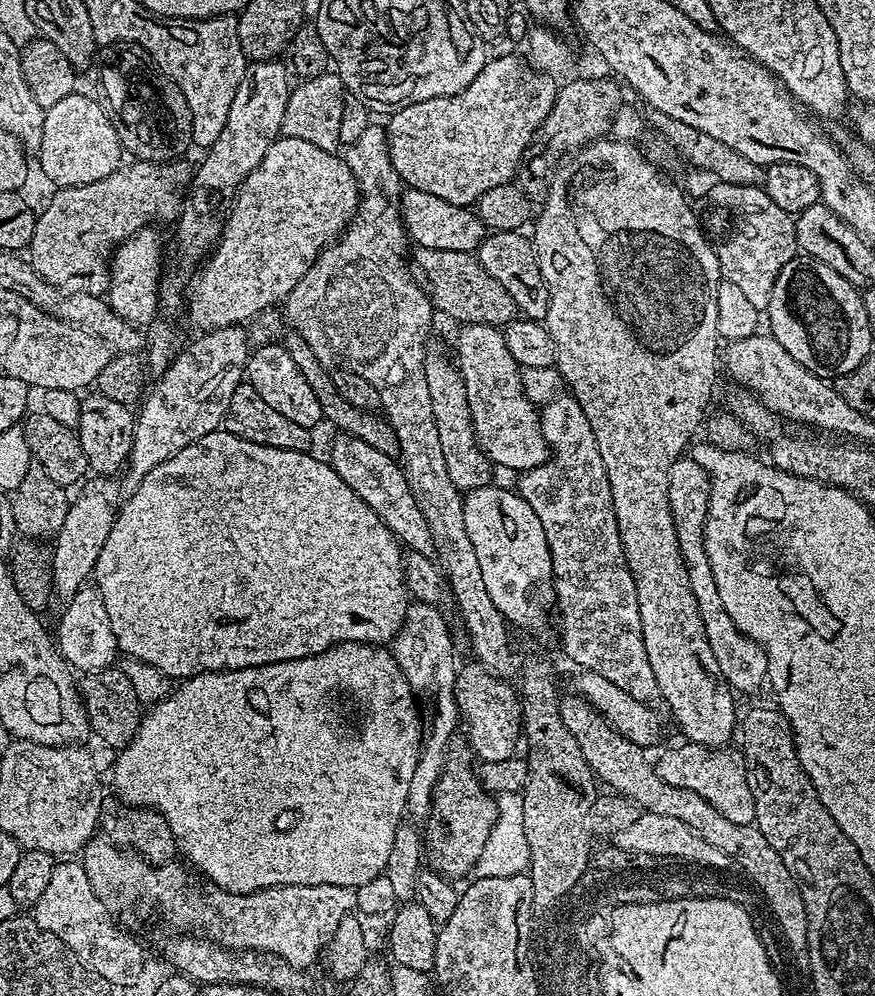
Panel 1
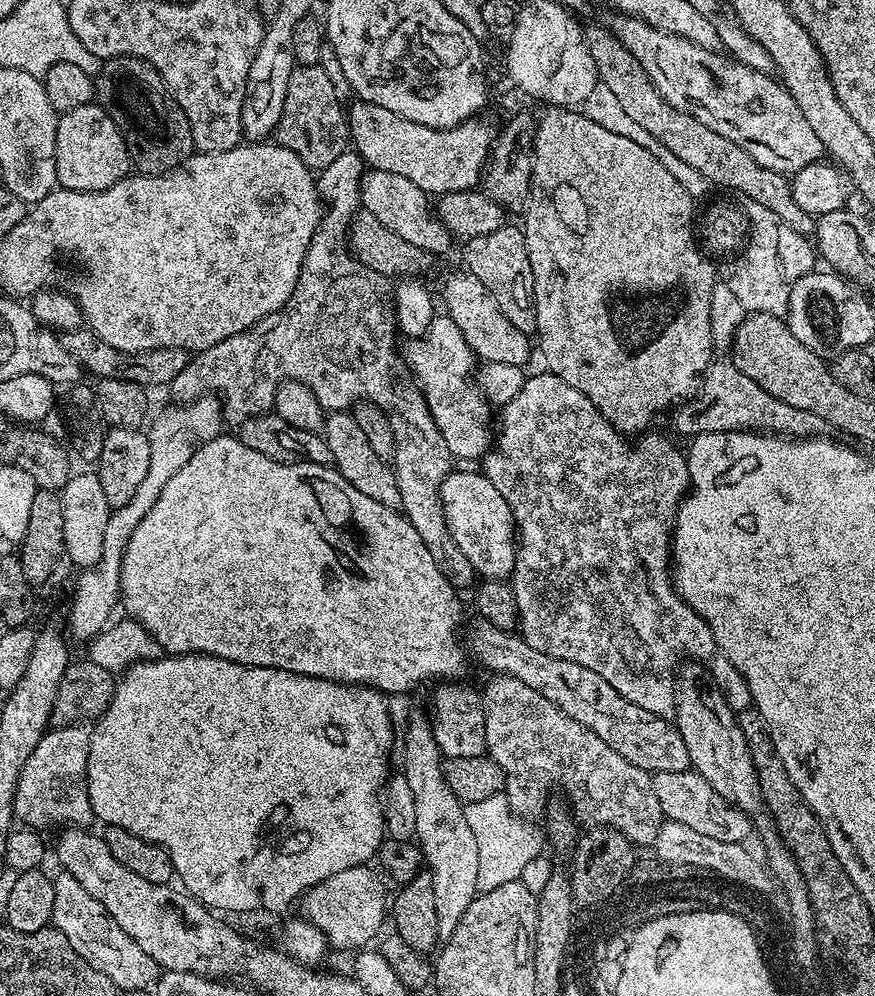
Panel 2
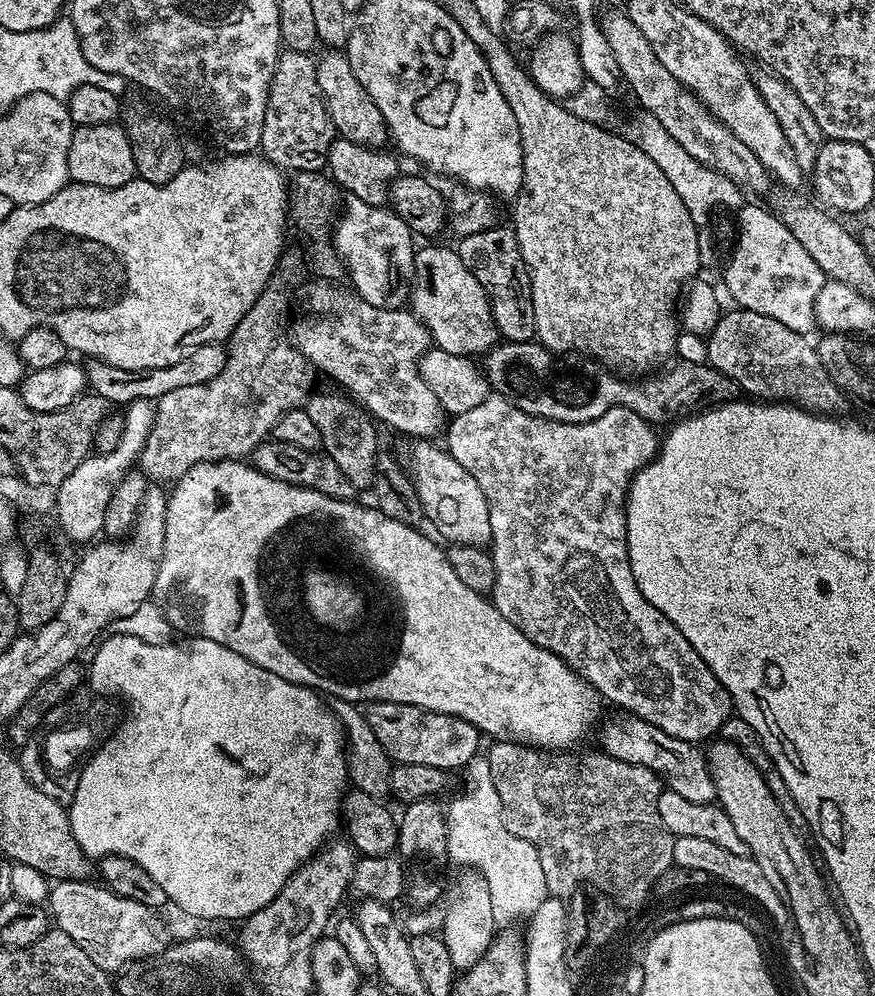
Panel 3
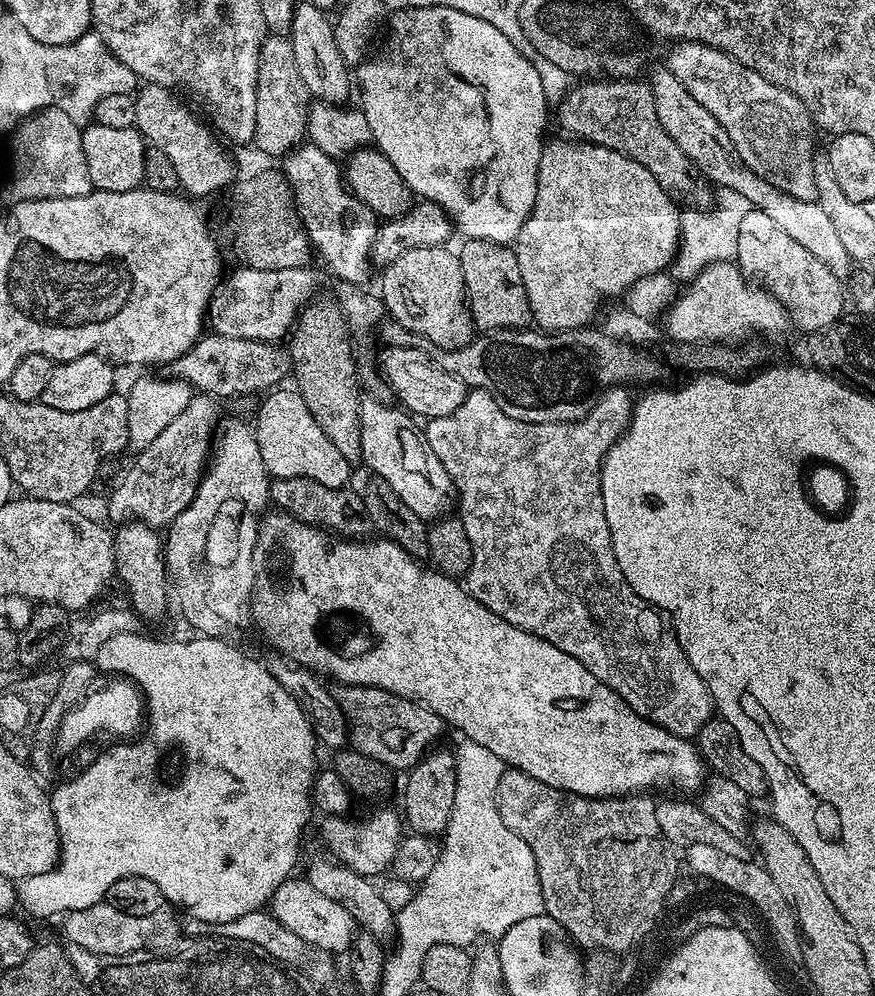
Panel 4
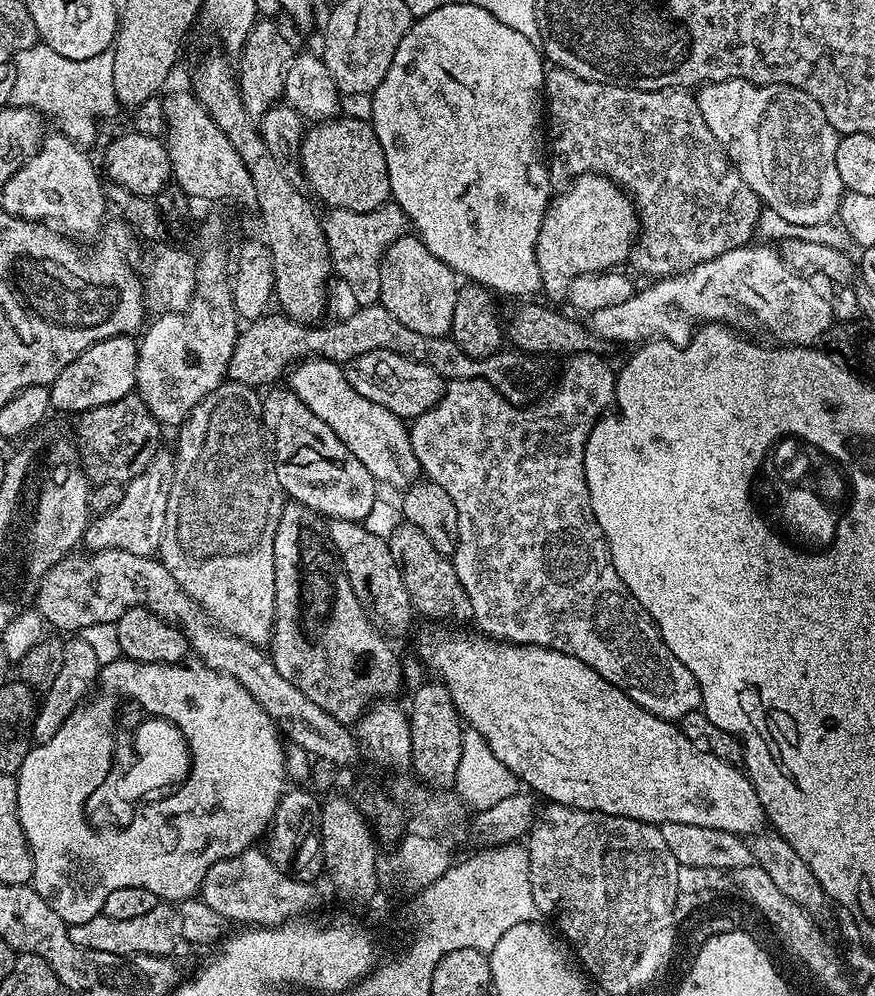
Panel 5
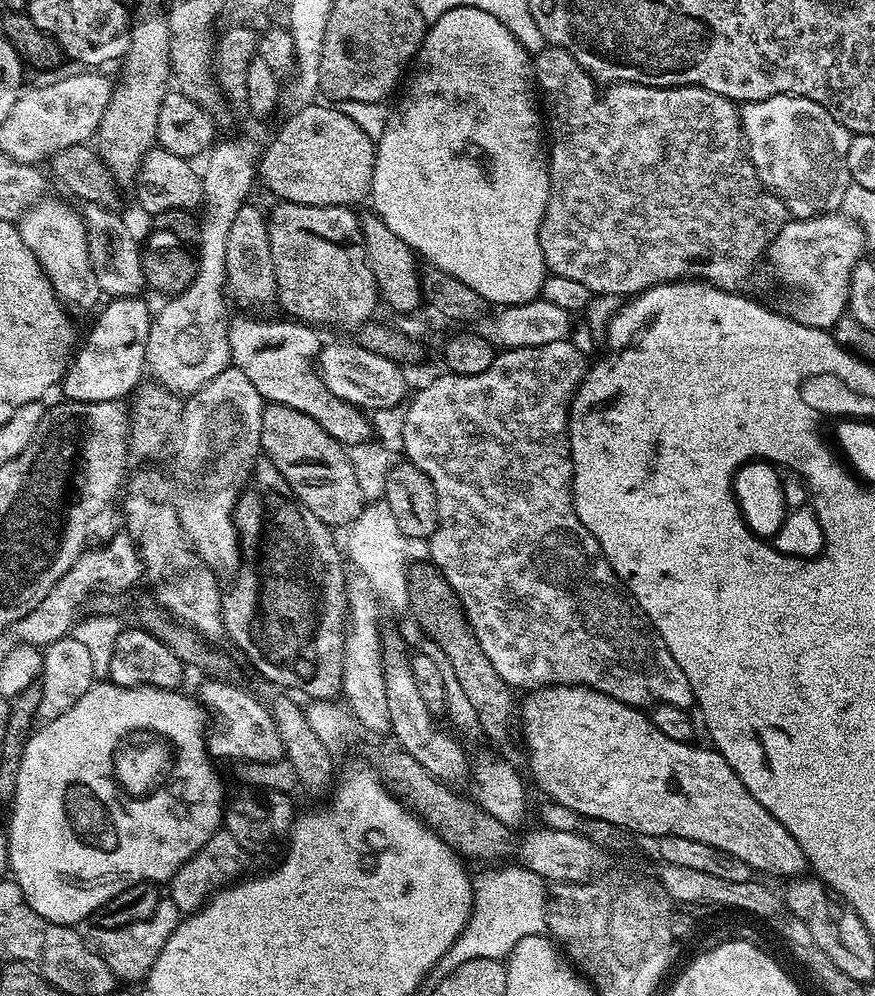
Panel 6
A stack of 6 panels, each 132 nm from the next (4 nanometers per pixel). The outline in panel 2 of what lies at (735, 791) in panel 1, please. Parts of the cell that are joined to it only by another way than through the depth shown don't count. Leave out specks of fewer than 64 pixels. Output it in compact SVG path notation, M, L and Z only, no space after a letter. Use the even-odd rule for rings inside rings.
M696 771L658 772L653 775L652 781L664 820L682 822L682 826L691 826L693 830L698 830L698 834L718 838L718 842L744 844L753 835L753 817L726 802L726 798L722 798L722 794L718 794L718 790L714 790L714 786L710 786L710 782L706 782L706 778L699 776Z

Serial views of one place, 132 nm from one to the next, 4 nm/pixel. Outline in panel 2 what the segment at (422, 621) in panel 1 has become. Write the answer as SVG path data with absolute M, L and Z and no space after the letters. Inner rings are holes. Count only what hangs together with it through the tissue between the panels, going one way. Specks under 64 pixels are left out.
M427 715L414 717L404 732L402 774L406 778L406 782L410 782L410 790L414 793L414 811L418 818L414 840L424 854L423 863L426 865L427 871L432 874L434 906L438 913L438 930L441 937L447 938L450 934L454 934L458 922L462 922L462 916L466 914L470 902L478 894L481 885L478 882L478 841L475 840L474 833L470 830L470 822L466 822L465 805L447 785L443 766L444 760L440 754L440 747L432 733L431 719Z

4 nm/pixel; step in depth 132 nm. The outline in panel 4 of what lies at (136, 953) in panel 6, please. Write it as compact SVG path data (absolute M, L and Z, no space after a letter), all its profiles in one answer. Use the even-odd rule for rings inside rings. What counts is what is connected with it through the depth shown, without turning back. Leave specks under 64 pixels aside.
M106 902L86 906L67 913L63 917L64 932L72 939L71 943L78 948L85 948L94 954L130 954L131 952L158 952L175 948L182 939L180 924L176 921L177 913L172 910L161 910L154 914L126 914L114 910Z

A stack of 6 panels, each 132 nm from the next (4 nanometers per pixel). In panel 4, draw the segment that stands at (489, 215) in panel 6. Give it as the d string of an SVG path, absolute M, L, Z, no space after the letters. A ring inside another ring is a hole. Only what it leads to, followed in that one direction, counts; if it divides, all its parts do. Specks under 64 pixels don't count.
M430 6L429 8L401 8L393 11L390 16L390 24L392 20L392 33L388 36L388 41L384 44L384 49L375 56L369 55L364 63L358 68L358 96L360 92L359 107L366 114L366 122L370 122L370 130L372 131L372 144L380 149L382 155L390 162L390 166L394 166L394 170L398 170L398 174L402 178L402 182L406 182L406 186L411 190L413 197L419 198L421 201L437 204L442 206L442 210L451 218L455 231L461 232L461 237L470 240L489 240L495 244L511 245L520 236L526 218L530 214L530 210L536 201L538 194L538 170L540 169L540 159L542 158L542 150L546 143L546 135L544 136L544 127L548 124L548 109L550 103L545 94L542 92L542 81L538 76L538 70L535 68L531 59L528 59L519 52L514 46L514 42L510 42L510 38L506 38L506 34L502 34L502 30L498 30L494 26L490 26L490 22L482 22L482 18L474 18L474 14L462 14L462 10L450 10L446 6Z

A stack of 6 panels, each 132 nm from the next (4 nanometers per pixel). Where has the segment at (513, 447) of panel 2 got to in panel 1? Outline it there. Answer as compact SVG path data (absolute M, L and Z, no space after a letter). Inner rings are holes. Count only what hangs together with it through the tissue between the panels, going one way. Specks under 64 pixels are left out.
M561 394L557 399L543 405L541 409L540 422L543 436L549 446L551 455L542 466L532 468L530 471L521 475L521 482L518 485L520 496L526 502L530 503L534 514L538 515L539 521L542 522L542 528L546 530L546 538L548 545L552 550L552 570L554 573L554 583L556 585L556 603L558 605L558 613L560 612L560 644L564 647L564 652L579 666L583 671L593 672L594 674L602 674L602 678L607 678L609 682L614 682L614 686L618 686L622 690L626 690L626 694L630 694L630 698L652 702L657 699L656 679L654 678L654 670L650 670L650 662L646 658L646 646L642 638L642 618L638 612L638 594L637 584L634 582L632 571L629 570L629 564L625 558L624 547L622 546L620 530L617 526L617 515L614 512L612 494L610 492L610 482L606 475L606 468L602 464L601 451L598 449L598 442L594 436L594 432L590 430L589 419L583 413L581 406L577 400L570 394ZM690 458L676 460L672 467L668 493L670 510L678 534L678 546L682 550L682 558L690 578L690 590L694 590L694 598L702 614L710 650L714 650L714 658L718 658L718 670L722 670L733 693L756 692L760 687L765 687L768 678L768 656L763 646L740 633L738 626L734 626L730 614L726 614L726 606L722 606L722 598L718 598L718 586L714 586L714 574L710 570L704 545L704 523L710 498L710 482L706 470L702 470L702 466L698 466L698 462Z

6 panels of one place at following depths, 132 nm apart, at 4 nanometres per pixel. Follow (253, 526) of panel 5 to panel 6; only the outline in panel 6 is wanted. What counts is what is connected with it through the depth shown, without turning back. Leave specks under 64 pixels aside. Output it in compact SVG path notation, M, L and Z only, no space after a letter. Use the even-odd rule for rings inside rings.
M229 366L222 370L216 378L212 378L210 382L206 382L198 391L189 395L183 401L183 405L184 413L180 423L180 439L176 441L176 451L174 453L176 465L170 468L170 475L176 490L176 514L180 519L180 528L183 530L184 535L187 536L189 544L196 549L196 552L203 558L204 563L209 568L223 574L223 572L230 571L240 560L240 540L236 537L236 524L232 521L232 515L236 512L236 499L240 496L240 487L243 486L244 479L247 476L249 479L250 469L255 465L262 452L260 439L262 438L262 414L266 407L266 401L258 394L258 390L254 390L254 382L250 382L250 378L246 378L246 374L242 374L242 370L238 370L235 366Z

